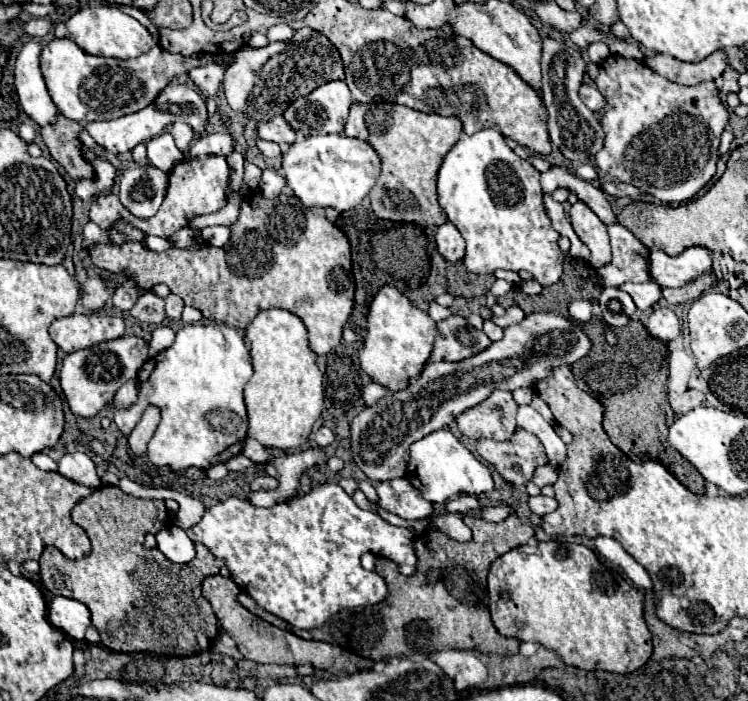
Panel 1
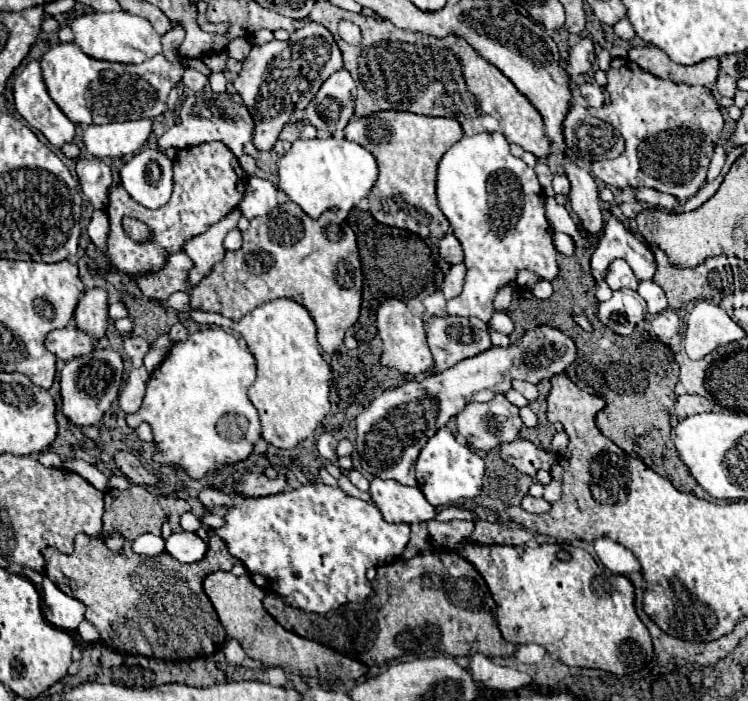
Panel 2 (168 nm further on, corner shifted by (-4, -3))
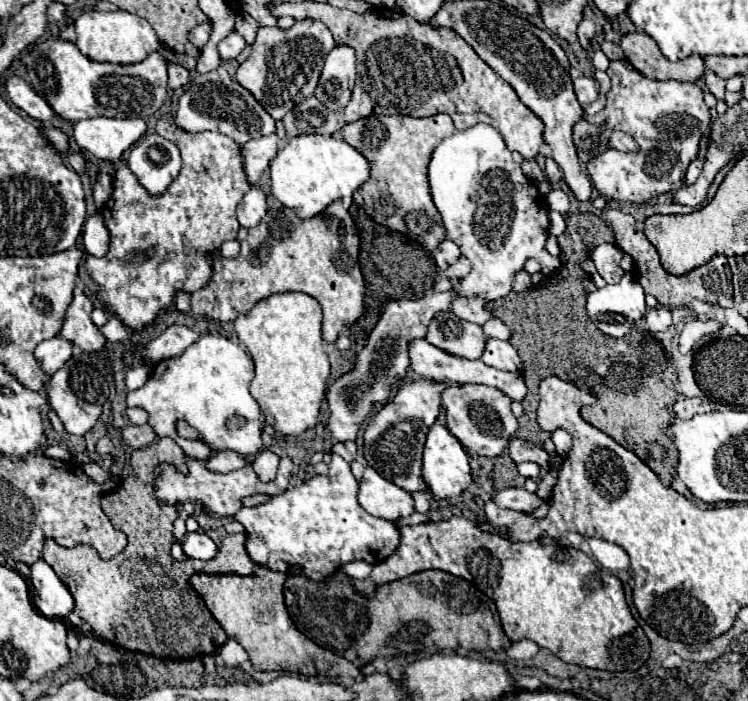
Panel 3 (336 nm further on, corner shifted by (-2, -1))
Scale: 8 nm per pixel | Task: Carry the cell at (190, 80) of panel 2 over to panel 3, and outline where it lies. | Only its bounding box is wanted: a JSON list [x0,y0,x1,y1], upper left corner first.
[168,64,192,88]

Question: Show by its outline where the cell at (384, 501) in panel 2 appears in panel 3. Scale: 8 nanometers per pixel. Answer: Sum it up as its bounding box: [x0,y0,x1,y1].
[358,466,414,520]

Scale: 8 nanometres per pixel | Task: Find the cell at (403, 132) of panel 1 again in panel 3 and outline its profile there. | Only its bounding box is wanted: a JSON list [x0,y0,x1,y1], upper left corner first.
[342,114,454,252]

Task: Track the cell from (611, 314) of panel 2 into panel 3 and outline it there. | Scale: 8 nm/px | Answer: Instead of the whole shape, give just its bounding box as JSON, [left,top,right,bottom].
[586,272,648,338]

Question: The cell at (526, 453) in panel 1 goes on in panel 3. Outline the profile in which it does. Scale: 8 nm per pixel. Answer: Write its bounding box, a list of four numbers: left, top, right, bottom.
[508,438,550,468]

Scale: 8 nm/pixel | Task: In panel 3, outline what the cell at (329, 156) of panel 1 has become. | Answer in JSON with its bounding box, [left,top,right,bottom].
[270,134,370,218]

